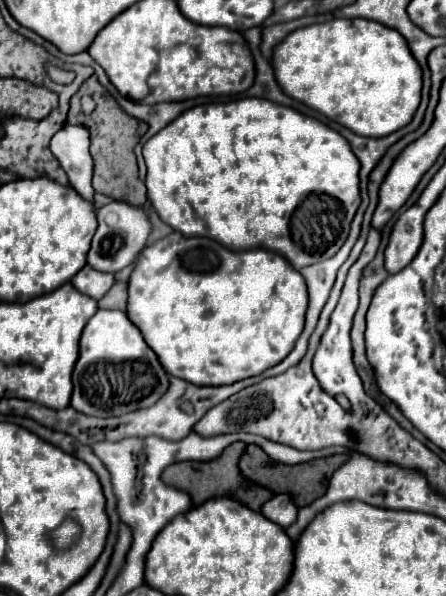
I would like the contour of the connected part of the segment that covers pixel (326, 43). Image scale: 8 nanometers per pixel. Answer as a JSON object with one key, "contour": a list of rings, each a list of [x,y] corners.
{"contour":[[[336,18],[324,24],[298,28],[290,36],[286,36],[282,44],[276,46],[272,64],[276,80],[288,96],[346,126],[354,134],[370,138],[388,136],[410,124],[420,106],[422,68],[418,60],[412,56],[406,40],[402,38],[402,34],[398,34],[398,30],[390,30],[388,26],[382,26],[374,20]]]}

